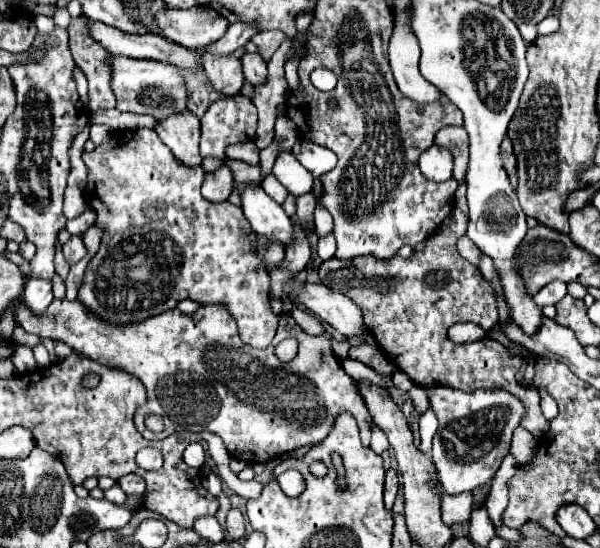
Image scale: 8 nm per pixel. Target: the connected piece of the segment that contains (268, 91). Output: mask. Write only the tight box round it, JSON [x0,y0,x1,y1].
[253,40,291,148]

